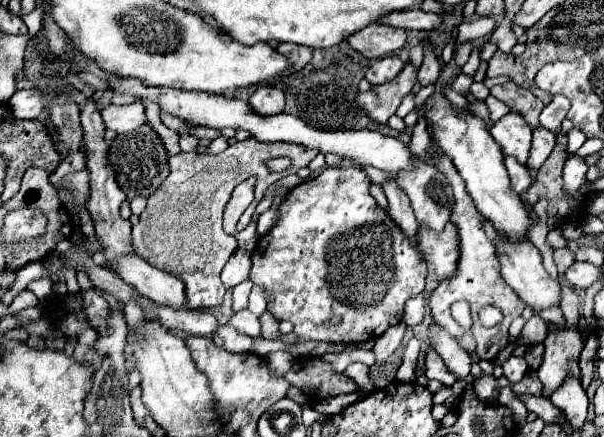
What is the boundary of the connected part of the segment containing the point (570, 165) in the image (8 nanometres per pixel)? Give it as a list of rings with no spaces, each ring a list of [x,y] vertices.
[[[572,154],[564,166],[564,190],[568,194],[574,194],[586,182],[586,172],[588,164],[584,162],[584,158]]]

